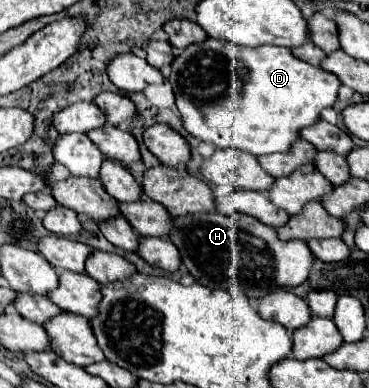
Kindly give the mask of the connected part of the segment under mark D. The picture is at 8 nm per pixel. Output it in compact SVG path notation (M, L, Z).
M209 38L201 44L191 44L183 52L175 54L171 74L167 78L173 86L177 108L183 116L183 124L195 138L213 144L215 148L239 148L253 156L263 154L289 154L293 144L299 140L301 130L317 124L321 110L335 104L341 82L335 74L315 68L293 56L291 50L281 46L259 46L245 48L225 40Z

